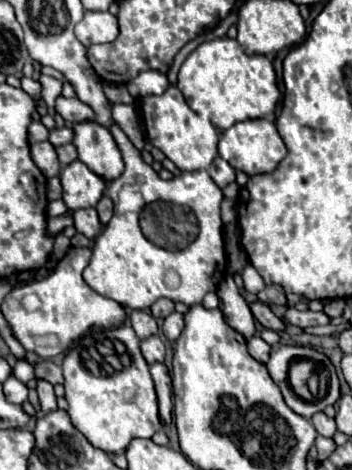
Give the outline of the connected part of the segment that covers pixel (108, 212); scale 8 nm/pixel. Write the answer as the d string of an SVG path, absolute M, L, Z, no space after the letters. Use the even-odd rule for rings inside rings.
M103 196L95 208L97 208L97 212L99 212L99 220L101 220L103 226L105 226L105 224L111 220L111 216L113 216L113 202L111 202L111 198L109 198L109 196Z

